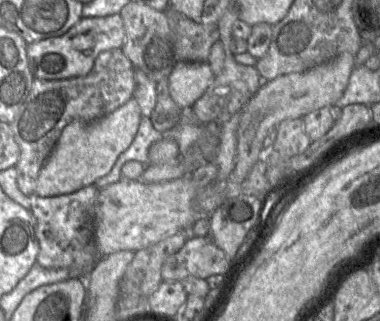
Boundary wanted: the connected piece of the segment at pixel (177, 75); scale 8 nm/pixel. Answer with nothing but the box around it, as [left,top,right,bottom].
[168,61,214,108]

